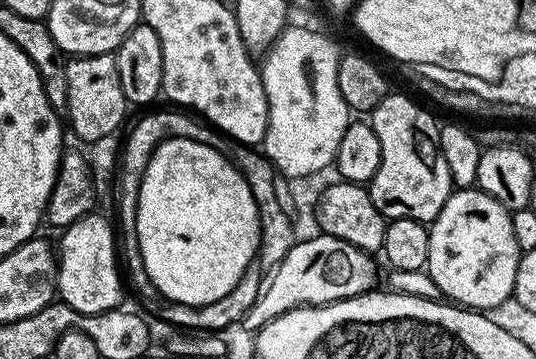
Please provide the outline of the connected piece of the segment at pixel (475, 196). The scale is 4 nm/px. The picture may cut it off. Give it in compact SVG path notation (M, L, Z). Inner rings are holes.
M478 187L460 188L452 191L441 214L429 225L425 271L448 301L472 310L491 310L487 308L499 308L512 299L520 255L507 208Z

